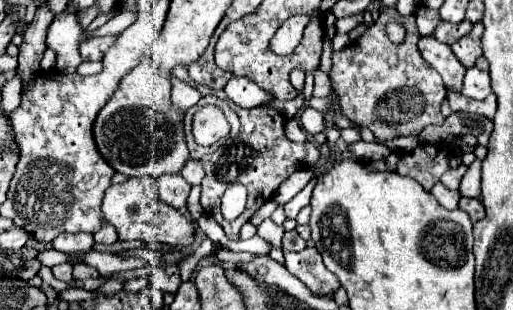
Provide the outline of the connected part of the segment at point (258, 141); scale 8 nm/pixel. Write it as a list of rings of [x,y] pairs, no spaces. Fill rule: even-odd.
[[[231,103],[231,109],[239,115],[241,119],[241,131],[233,141],[227,141],[227,145],[221,145],[215,153],[203,155],[201,163],[205,167],[205,179],[201,183],[203,193],[201,193],[201,205],[205,213],[209,213],[225,231],[229,239],[239,239],[239,229],[243,223],[249,221],[249,217],[265,203],[271,199],[275,189],[293,173],[297,171],[297,163],[303,161],[303,165],[315,165],[319,161],[319,149],[305,141],[305,143],[291,143],[283,135],[285,127],[285,117],[275,111],[273,107],[255,107],[255,109],[243,109],[235,103]],[[239,181],[247,187],[249,199],[245,211],[235,219],[235,221],[225,221],[221,215],[221,197],[229,183]]]

